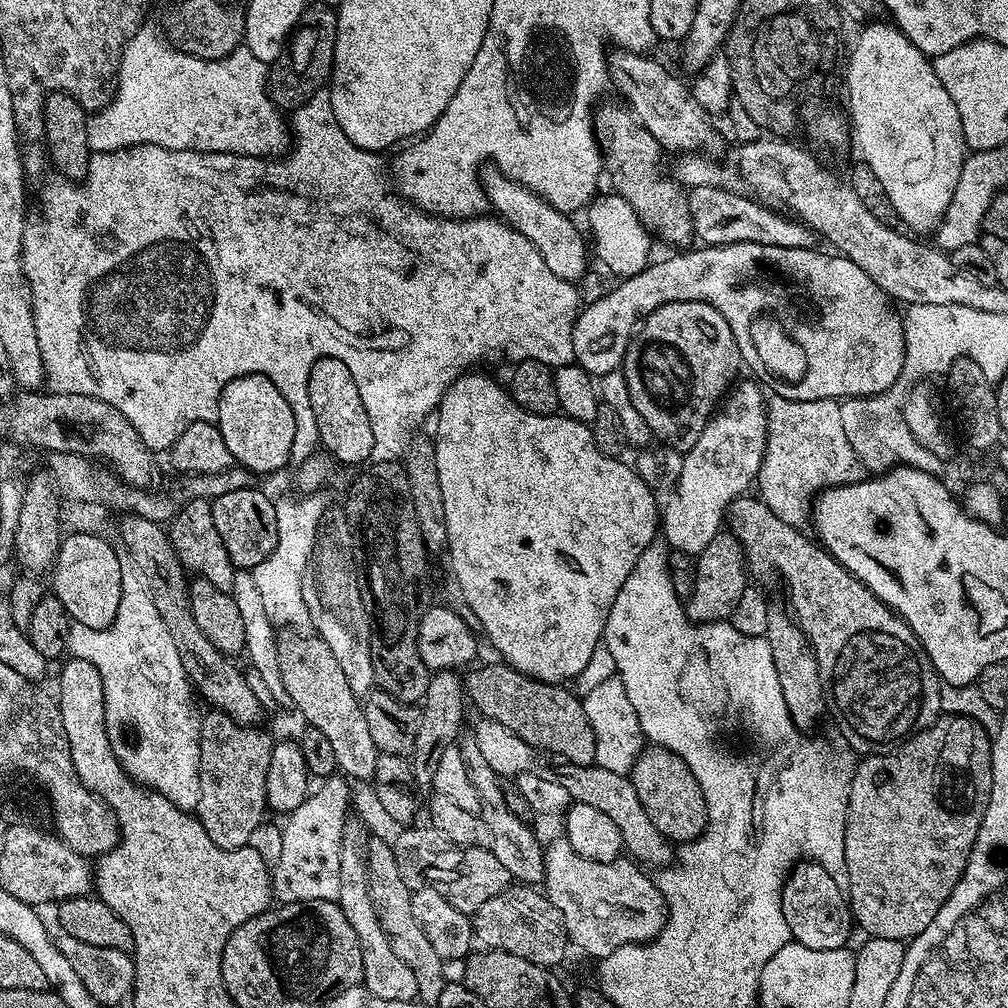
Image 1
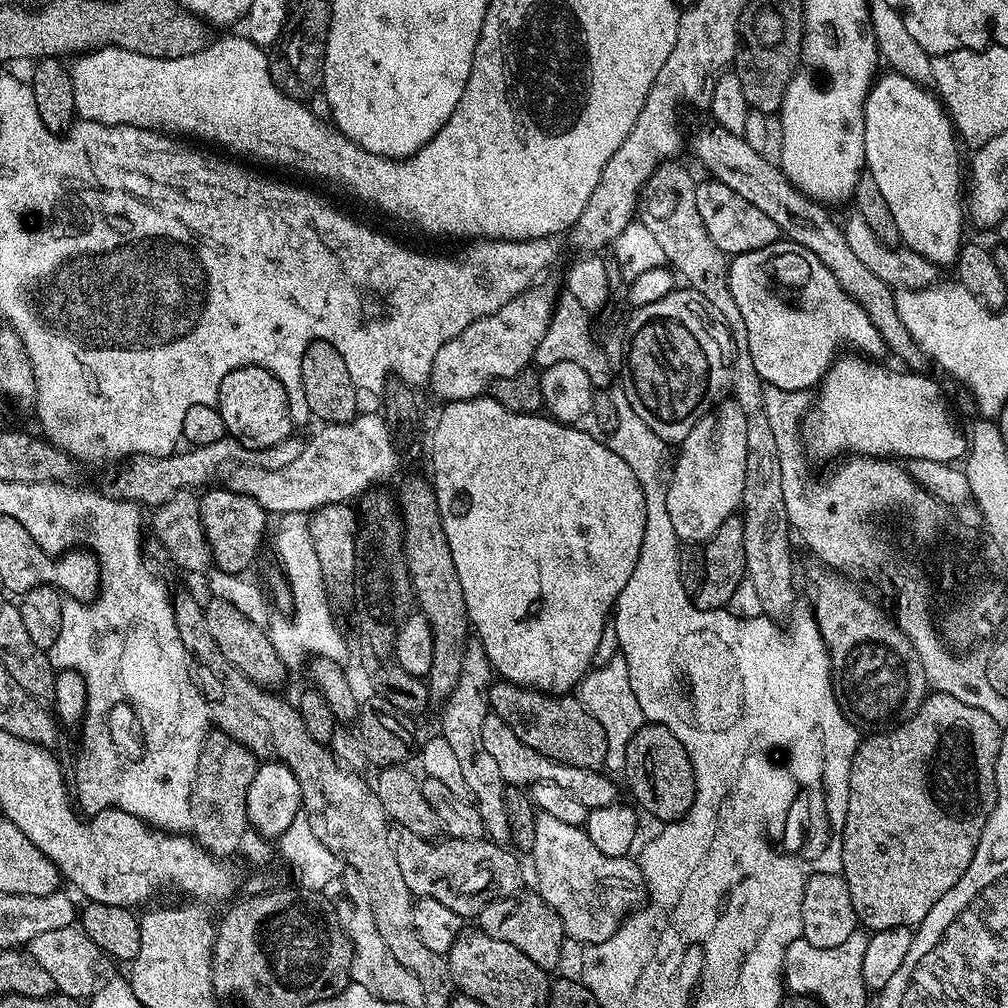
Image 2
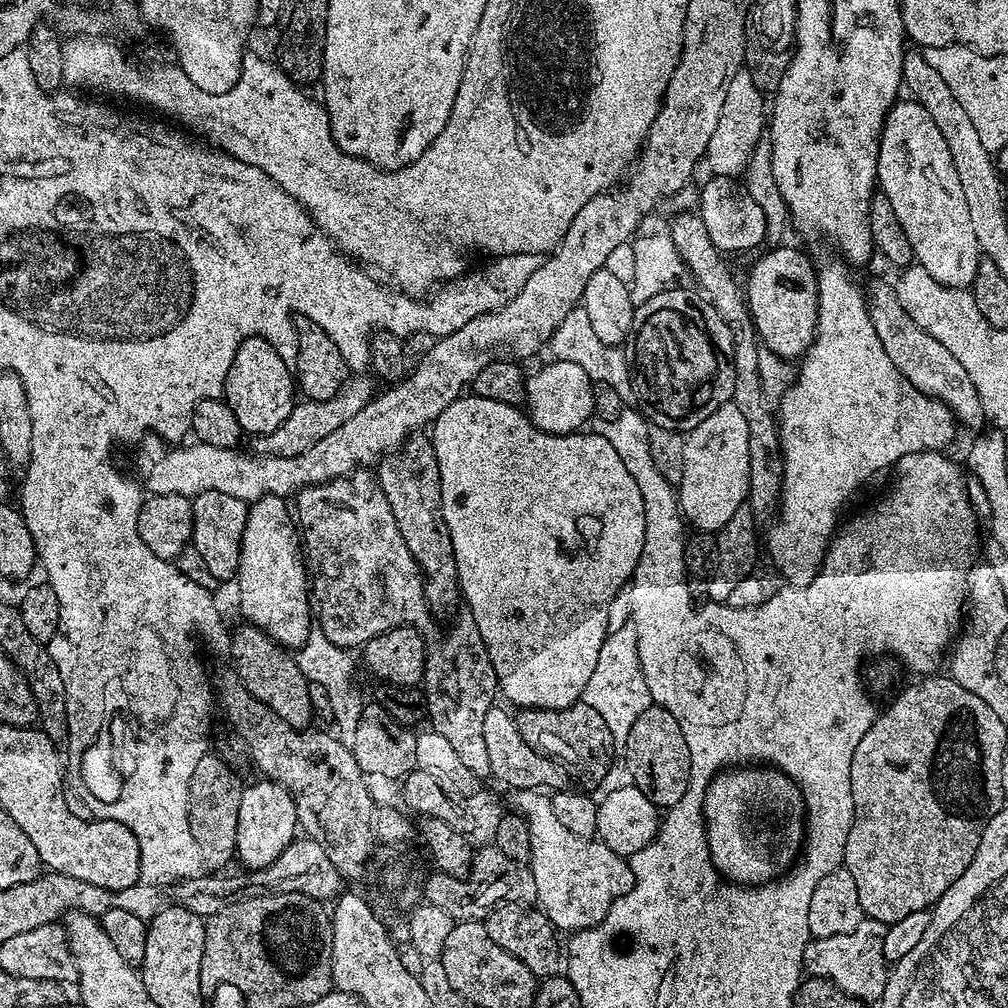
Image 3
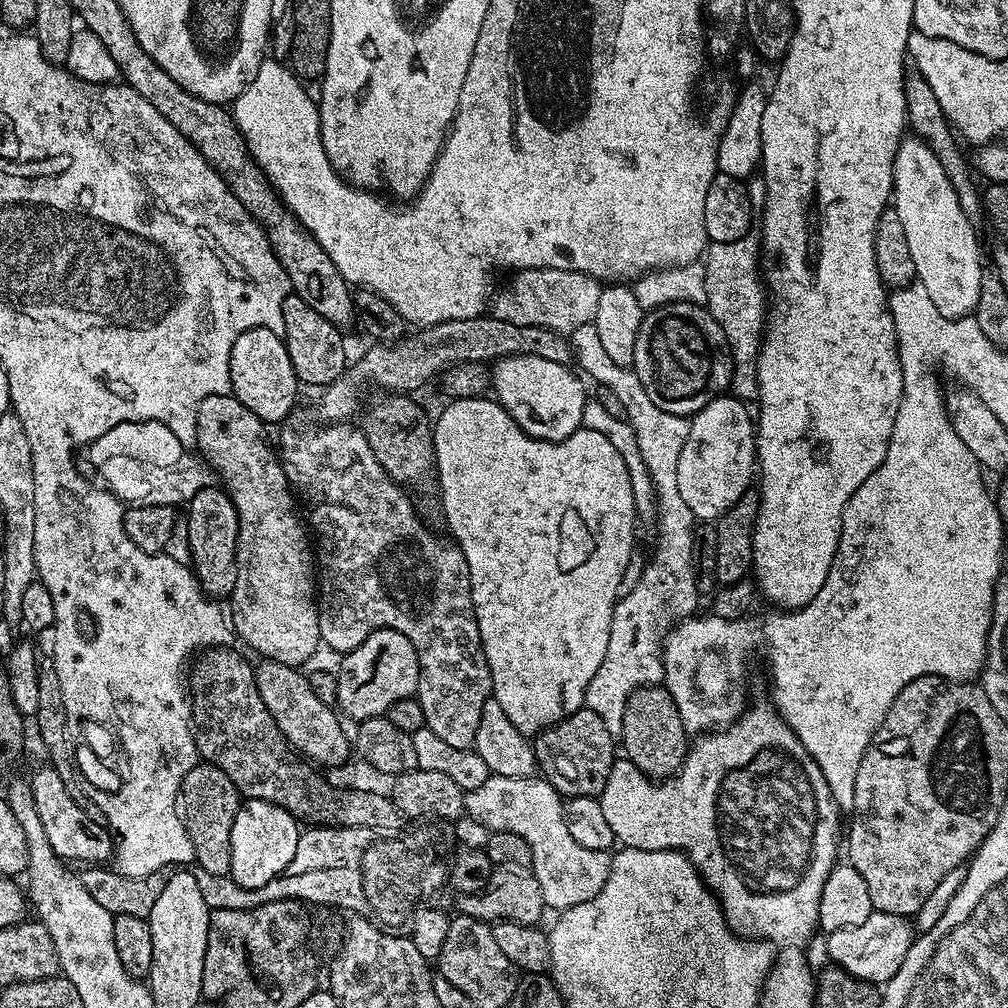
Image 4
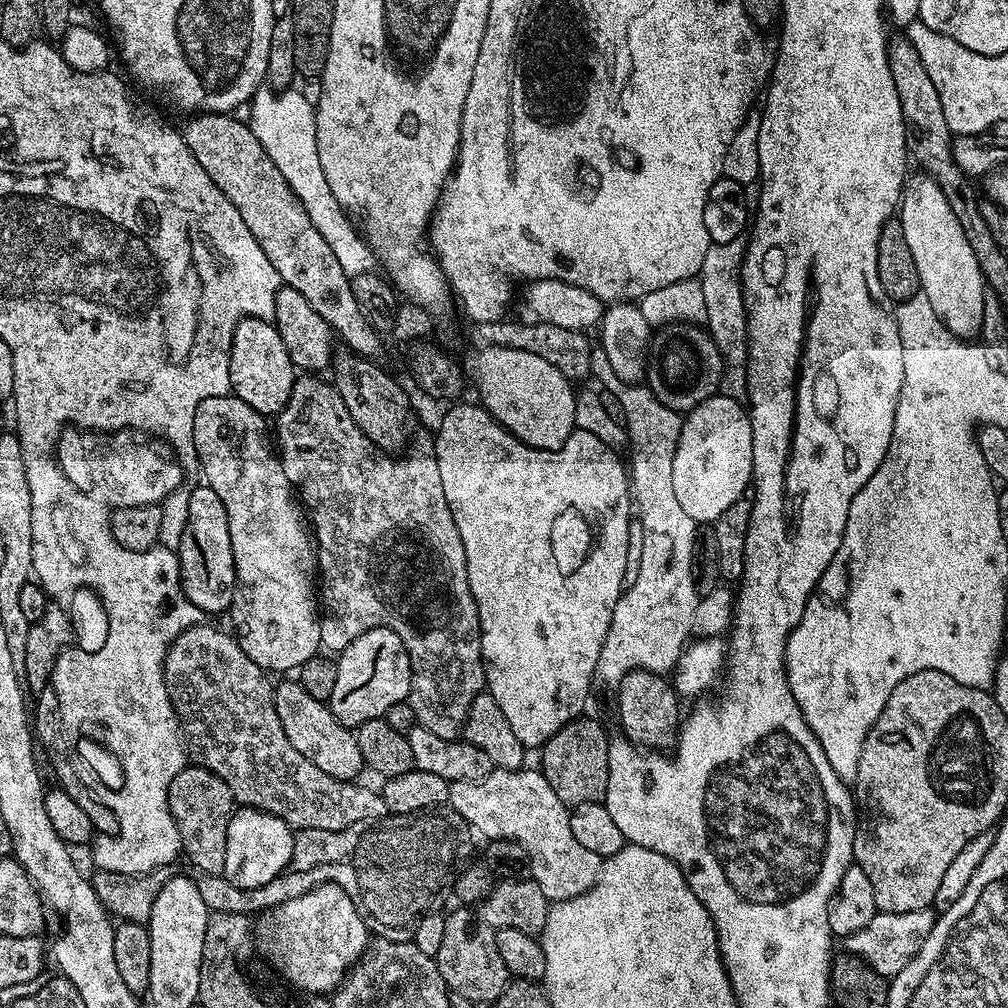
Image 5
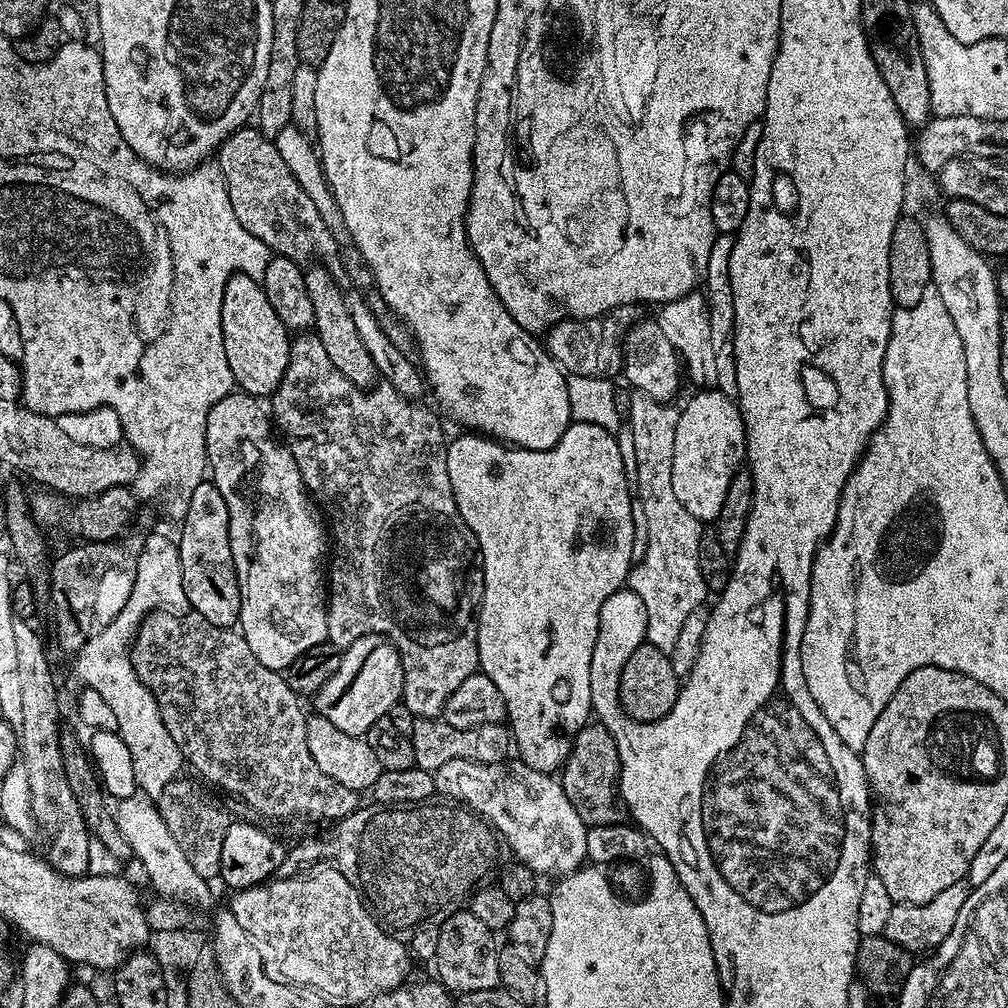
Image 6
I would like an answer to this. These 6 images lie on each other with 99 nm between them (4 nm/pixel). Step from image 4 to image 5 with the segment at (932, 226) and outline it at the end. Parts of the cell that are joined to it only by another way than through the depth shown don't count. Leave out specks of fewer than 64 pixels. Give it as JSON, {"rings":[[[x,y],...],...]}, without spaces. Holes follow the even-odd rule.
{"rings":[[[920,178],[913,188],[911,185],[905,191],[900,201],[898,219],[918,266],[920,287],[930,297],[932,309],[938,314],[938,318],[949,328],[953,337],[966,341],[971,341],[972,336],[979,337],[984,326],[984,275],[978,266],[978,258],[974,258],[974,250],[970,250],[970,242],[966,242],[966,234],[962,234],[958,217],[954,210],[950,210],[950,202],[946,202],[946,194],[942,194],[942,190],[932,180]]]}

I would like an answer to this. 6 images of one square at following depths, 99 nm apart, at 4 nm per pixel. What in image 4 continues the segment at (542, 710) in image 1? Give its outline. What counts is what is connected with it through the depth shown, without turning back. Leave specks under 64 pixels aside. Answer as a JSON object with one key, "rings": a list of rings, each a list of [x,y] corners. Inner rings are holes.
{"rings":[[[582,707],[562,722],[545,728],[535,737],[536,762],[543,779],[551,784],[561,797],[595,796],[606,786],[606,778],[612,769],[613,760],[617,759],[618,748],[614,737],[606,730],[606,722],[594,714],[594,710]]]}

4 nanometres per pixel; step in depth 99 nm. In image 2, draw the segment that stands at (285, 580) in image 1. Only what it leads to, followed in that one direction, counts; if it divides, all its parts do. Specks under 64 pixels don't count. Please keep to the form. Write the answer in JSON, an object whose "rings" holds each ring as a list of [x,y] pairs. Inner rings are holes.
{"rings":[[[286,512],[277,520],[280,521],[277,524],[275,521],[274,524],[276,556],[280,559],[280,568],[284,571],[285,578],[288,579],[288,592],[292,595],[292,617],[289,620],[271,621],[270,639],[274,650],[289,670],[300,667],[303,669],[309,658],[320,657],[344,662],[348,656],[348,644],[336,629],[332,612],[328,609],[328,598],[324,594],[326,577],[318,566],[309,517],[303,512]]]}

